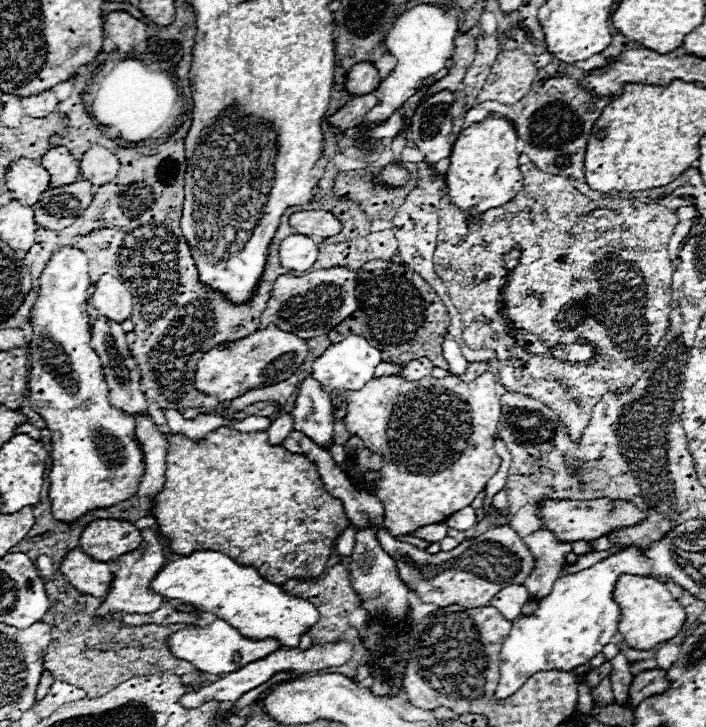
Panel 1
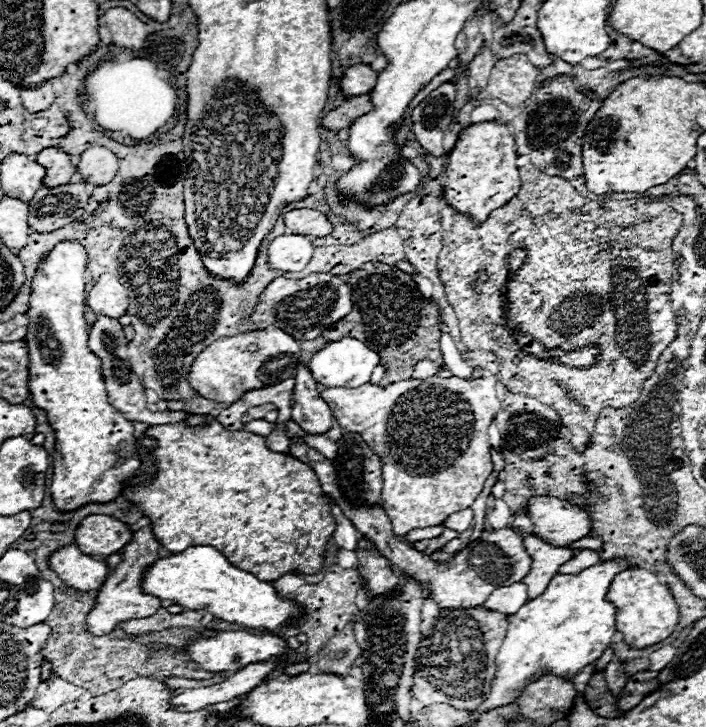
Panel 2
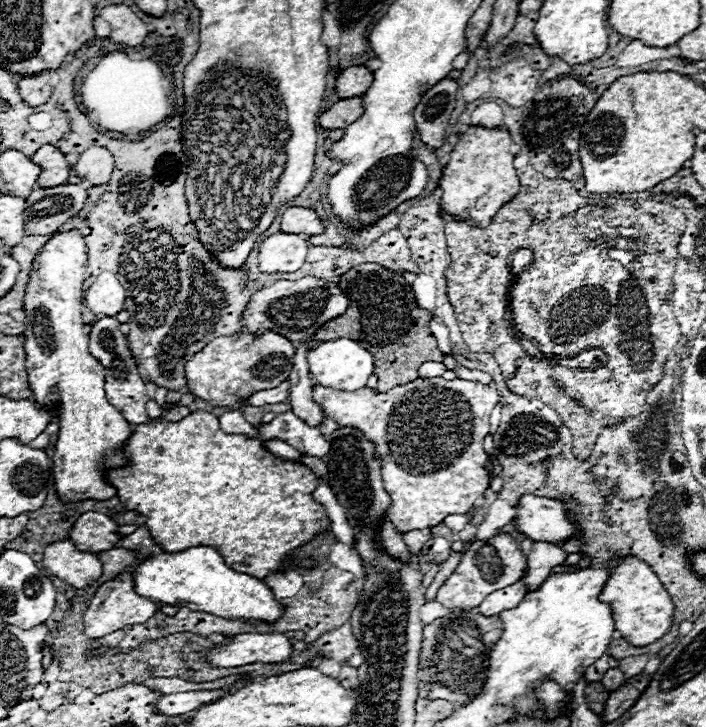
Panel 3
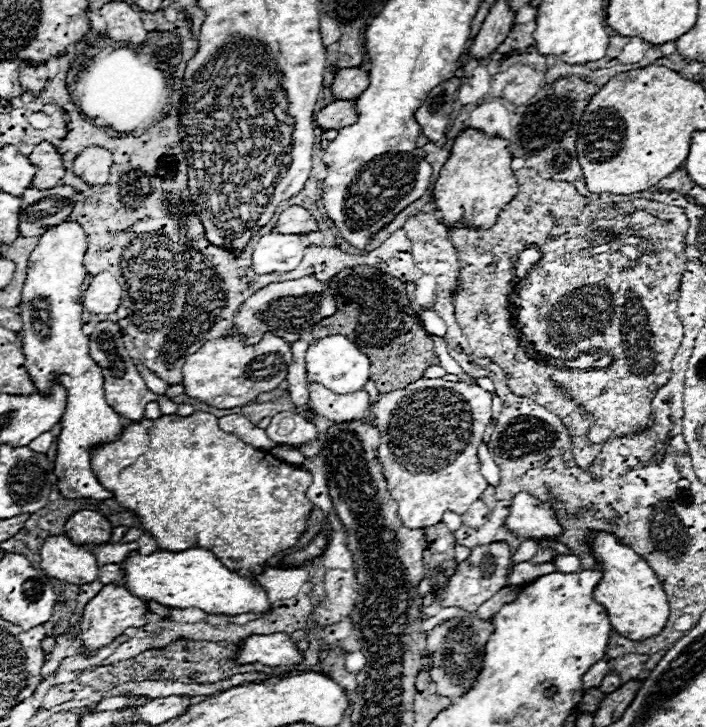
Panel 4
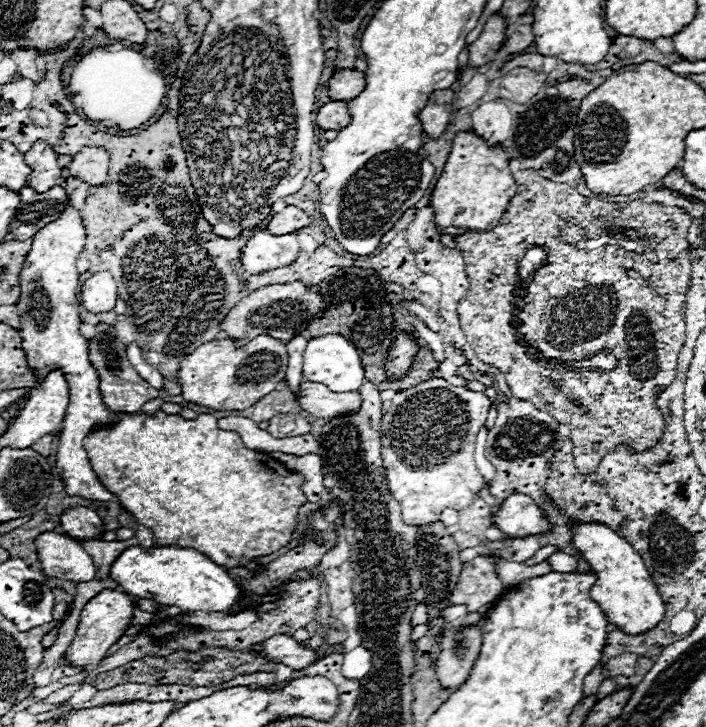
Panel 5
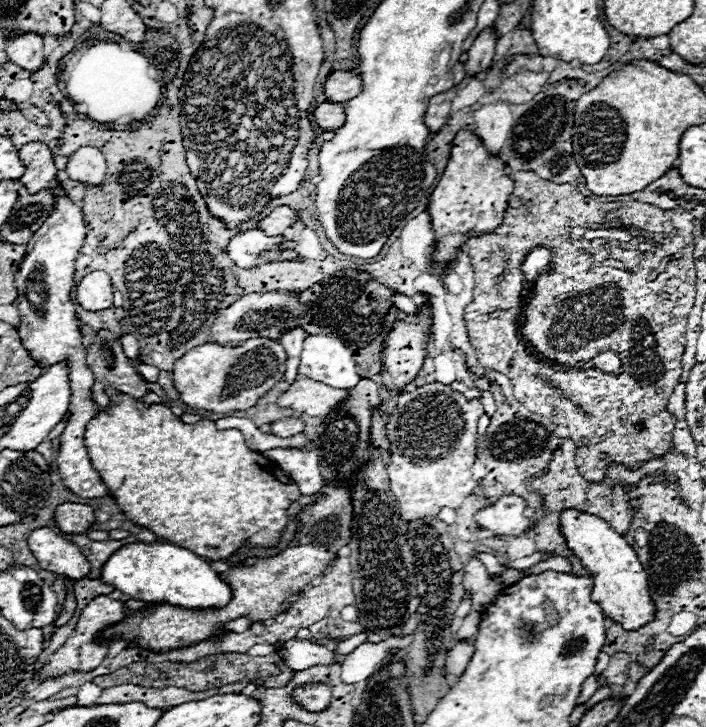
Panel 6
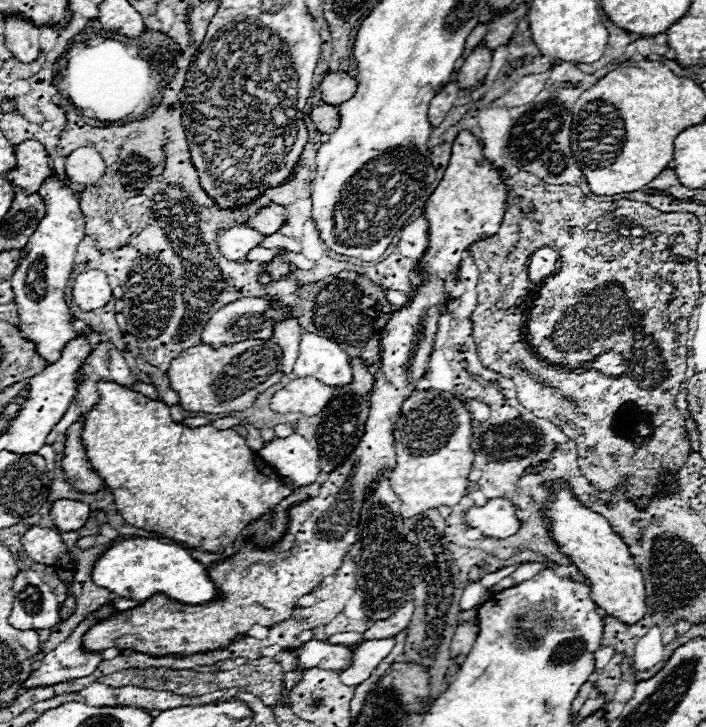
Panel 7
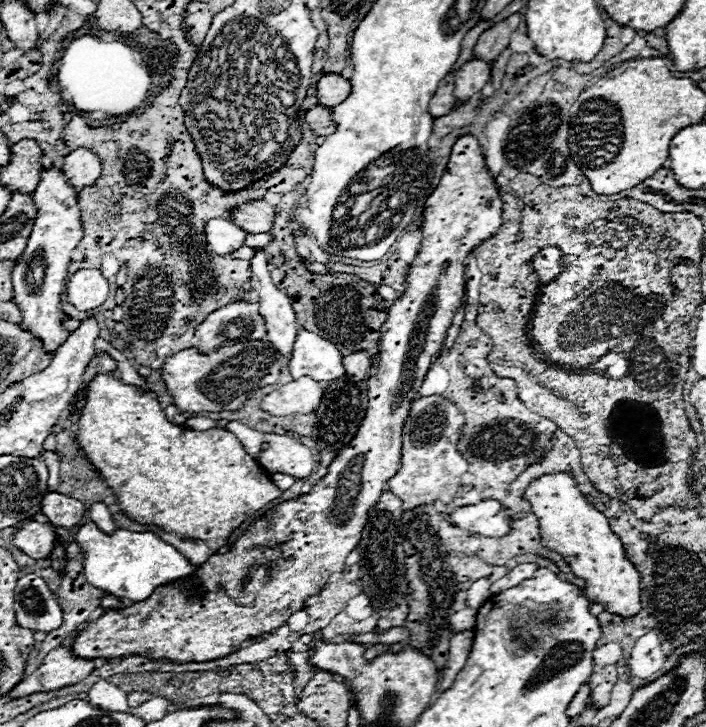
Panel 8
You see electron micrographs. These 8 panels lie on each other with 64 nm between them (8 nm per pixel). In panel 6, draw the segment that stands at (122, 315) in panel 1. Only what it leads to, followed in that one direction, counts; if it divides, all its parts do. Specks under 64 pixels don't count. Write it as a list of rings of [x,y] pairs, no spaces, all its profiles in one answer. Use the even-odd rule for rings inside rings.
[[[94,270],[86,274],[76,286],[76,304],[80,304],[88,312],[106,310],[112,306],[112,282],[110,276],[102,270]]]

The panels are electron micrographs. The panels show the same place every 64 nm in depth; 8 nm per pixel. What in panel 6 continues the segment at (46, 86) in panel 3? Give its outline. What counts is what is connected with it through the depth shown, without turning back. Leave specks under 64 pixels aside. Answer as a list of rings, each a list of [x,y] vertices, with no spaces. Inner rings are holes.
[[[8,32],[6,34],[6,52],[12,62],[26,70],[38,70],[44,64],[44,52],[42,52],[42,38],[40,34],[28,32]]]

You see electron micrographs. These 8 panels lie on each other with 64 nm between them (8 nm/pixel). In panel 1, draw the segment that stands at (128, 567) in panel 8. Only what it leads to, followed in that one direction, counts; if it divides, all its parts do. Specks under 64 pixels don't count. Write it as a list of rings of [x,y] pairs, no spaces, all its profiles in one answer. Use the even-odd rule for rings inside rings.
[[[196,550],[190,556],[180,556],[162,566],[150,588],[164,598],[216,614],[248,638],[276,638],[286,648],[298,648],[300,636],[318,622],[318,610],[310,602],[282,592],[280,586],[264,580],[256,568],[240,566],[222,552]]]

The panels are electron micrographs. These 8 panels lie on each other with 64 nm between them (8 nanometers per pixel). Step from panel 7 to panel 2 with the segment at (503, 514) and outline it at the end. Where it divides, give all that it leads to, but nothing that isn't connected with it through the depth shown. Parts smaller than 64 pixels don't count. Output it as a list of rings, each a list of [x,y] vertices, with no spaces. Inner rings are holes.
[[[536,496],[528,500],[526,510],[528,510],[526,512],[528,518],[532,520],[532,534],[554,546],[568,546],[590,534],[590,518],[586,510],[572,506],[568,500],[560,500],[552,496]]]

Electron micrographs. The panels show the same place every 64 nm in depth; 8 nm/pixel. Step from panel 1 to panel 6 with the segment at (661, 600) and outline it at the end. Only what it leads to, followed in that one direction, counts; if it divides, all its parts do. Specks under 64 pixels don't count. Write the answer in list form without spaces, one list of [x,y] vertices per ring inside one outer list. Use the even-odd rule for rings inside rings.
[[[566,508],[560,514],[560,532],[566,540],[566,546],[580,558],[580,564],[588,570],[592,580],[596,580],[592,588],[592,600],[600,604],[604,616],[622,624],[626,630],[634,630],[652,622],[654,604],[648,594],[646,572],[632,546],[618,532],[614,532],[606,520],[576,508]]]

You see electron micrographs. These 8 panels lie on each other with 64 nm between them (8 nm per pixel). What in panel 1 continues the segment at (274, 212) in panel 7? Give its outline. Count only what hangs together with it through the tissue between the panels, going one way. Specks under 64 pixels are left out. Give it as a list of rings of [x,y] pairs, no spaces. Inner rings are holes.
[[[302,210],[290,214],[290,226],[296,234],[306,234],[312,238],[328,238],[340,232],[340,222],[334,218],[334,214],[326,210]]]

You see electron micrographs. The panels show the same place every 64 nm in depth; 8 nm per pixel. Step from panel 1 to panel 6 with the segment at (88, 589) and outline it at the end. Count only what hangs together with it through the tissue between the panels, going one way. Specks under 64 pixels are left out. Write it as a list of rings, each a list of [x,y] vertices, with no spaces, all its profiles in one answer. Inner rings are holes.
[[[38,528],[28,536],[28,548],[38,564],[60,576],[70,576],[74,580],[88,576],[88,562],[72,542],[64,540],[50,528]]]

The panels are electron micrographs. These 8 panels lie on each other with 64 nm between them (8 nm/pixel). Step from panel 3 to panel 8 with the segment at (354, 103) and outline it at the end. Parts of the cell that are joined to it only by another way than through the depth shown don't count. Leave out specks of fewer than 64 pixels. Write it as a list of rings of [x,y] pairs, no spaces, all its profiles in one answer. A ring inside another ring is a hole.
[[[314,106],[312,110],[308,110],[304,120],[308,122],[314,136],[328,136],[336,130],[336,124],[330,120],[330,108],[324,106]]]

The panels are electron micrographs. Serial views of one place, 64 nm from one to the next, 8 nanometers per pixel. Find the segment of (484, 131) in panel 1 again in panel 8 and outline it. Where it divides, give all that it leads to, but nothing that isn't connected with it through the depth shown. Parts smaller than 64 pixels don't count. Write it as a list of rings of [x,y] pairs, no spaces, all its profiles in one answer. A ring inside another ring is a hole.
[[[462,136],[452,146],[448,168],[442,174],[438,188],[426,200],[420,226],[422,242],[412,268],[408,270],[408,286],[404,294],[388,308],[388,320],[380,328],[382,336],[378,342],[378,356],[370,368],[368,408],[360,424],[360,432],[356,432],[354,440],[336,454],[332,466],[328,466],[328,474],[318,480],[308,494],[282,502],[280,506],[266,512],[262,518],[248,526],[248,530],[228,548],[226,554],[212,554],[204,564],[200,564],[196,576],[156,588],[148,600],[136,602],[128,608],[106,610],[100,618],[88,622],[72,642],[74,656],[86,660],[114,660],[120,656],[138,654],[148,656],[150,660],[172,660],[178,664],[224,658],[236,652],[242,642],[280,628],[294,612],[304,608],[304,602],[310,596],[316,596],[326,586],[332,574],[346,568],[346,556],[360,542],[370,510],[378,504],[388,478],[392,478],[400,468],[404,424],[410,416],[412,400],[416,398],[432,366],[432,356],[446,348],[446,338],[454,316],[464,304],[464,260],[478,244],[494,236],[500,224],[502,202],[498,198],[494,178],[486,168],[480,144],[474,136]],[[196,586],[204,588],[202,596],[196,596]]]

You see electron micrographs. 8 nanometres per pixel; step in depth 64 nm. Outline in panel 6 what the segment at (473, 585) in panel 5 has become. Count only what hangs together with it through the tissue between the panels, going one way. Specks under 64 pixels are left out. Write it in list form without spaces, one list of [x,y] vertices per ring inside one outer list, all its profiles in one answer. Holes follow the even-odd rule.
[[[470,560],[468,566],[464,568],[464,590],[472,592],[474,604],[472,608],[480,612],[486,604],[490,604],[496,594],[500,594],[500,584],[490,580],[490,574],[486,572],[484,564],[480,560]]]

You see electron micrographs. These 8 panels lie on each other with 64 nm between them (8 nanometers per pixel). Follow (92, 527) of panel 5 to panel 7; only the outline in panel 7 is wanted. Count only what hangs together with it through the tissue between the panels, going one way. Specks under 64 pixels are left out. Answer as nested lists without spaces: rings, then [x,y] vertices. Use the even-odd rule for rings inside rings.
[[[60,498],[50,506],[50,516],[54,520],[54,526],[64,532],[74,532],[84,526],[84,522],[90,518],[92,510],[88,504],[78,500]]]

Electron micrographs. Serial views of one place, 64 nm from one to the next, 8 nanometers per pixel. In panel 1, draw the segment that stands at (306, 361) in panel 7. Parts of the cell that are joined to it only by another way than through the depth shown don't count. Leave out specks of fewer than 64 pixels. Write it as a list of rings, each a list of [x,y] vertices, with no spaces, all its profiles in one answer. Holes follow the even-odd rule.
[[[348,336],[338,344],[332,344],[322,356],[312,362],[312,378],[316,378],[324,390],[360,390],[368,380],[374,378],[374,368],[382,362],[380,350],[372,348],[360,336]]]

